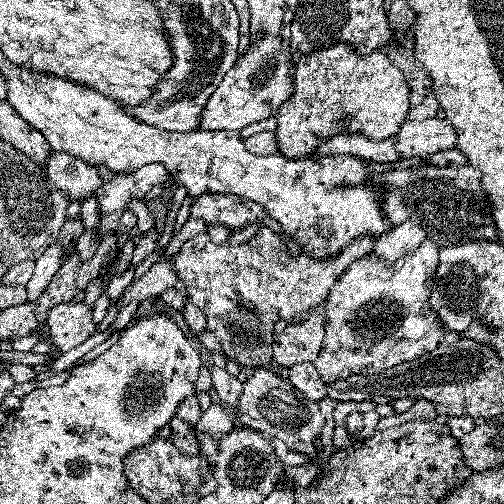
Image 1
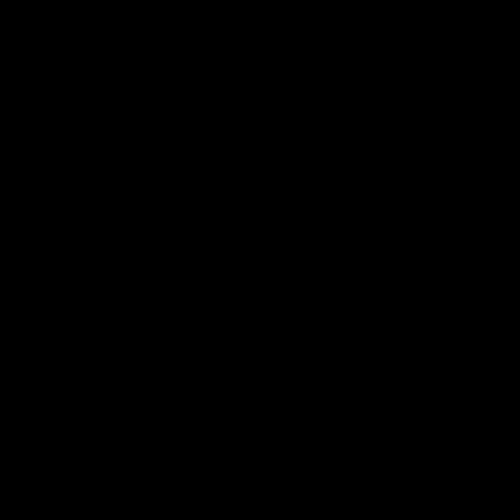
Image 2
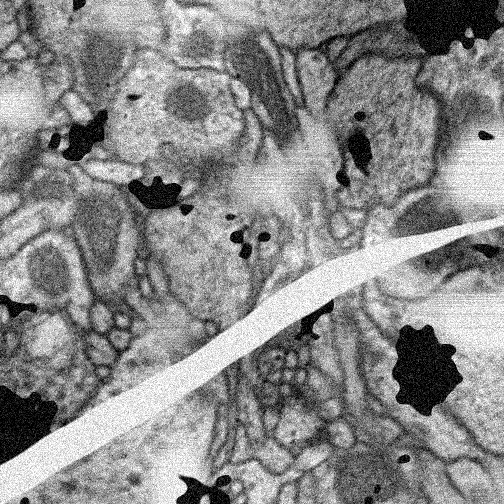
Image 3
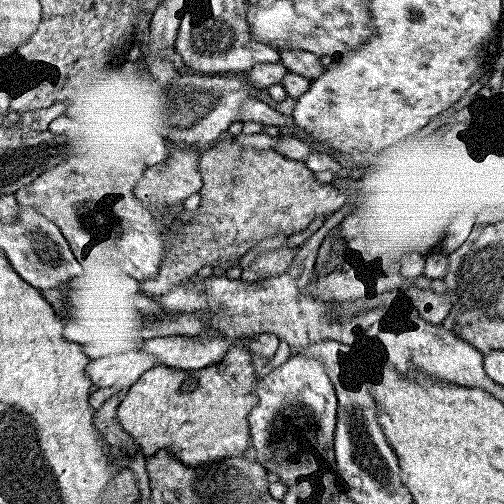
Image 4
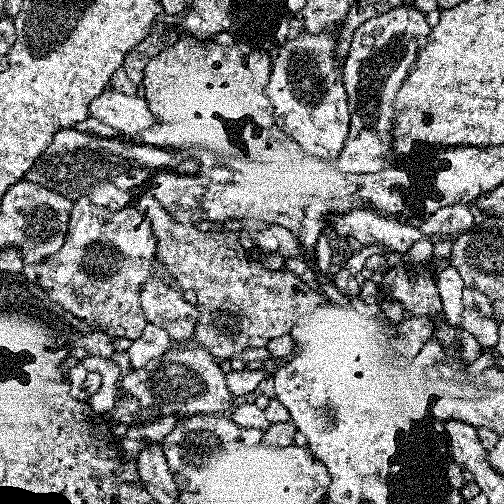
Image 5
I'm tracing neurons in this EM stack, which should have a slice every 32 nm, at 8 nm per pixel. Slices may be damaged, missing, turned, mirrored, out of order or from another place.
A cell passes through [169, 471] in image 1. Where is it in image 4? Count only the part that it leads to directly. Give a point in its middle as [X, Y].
[334, 3]

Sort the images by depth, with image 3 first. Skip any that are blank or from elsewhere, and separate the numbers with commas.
3, 4, 5, 1

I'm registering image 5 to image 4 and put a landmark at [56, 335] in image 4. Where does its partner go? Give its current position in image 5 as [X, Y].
[47, 135]

